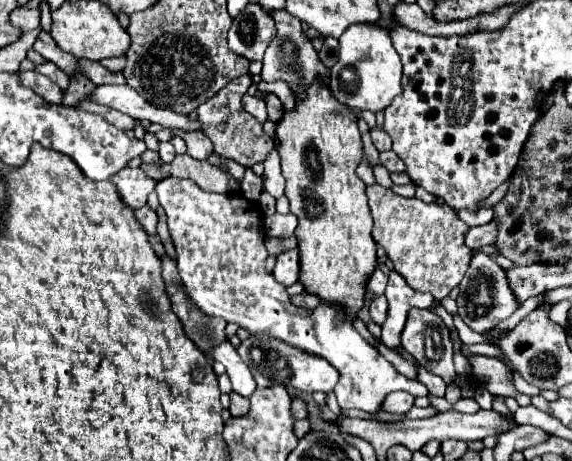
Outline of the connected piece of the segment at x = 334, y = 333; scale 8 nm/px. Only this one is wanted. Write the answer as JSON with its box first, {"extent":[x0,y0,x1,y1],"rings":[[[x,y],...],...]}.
{"extent":[155,177,429,413],"rings":[[[179,177],[157,181],[155,193],[159,197],[159,205],[165,209],[165,215],[169,219],[169,233],[177,251],[177,269],[179,269],[181,281],[185,285],[187,295],[195,301],[195,305],[203,313],[213,317],[223,317],[225,321],[235,321],[237,325],[245,327],[249,333],[273,335],[297,349],[303,349],[327,359],[339,371],[339,381],[335,387],[339,407],[377,413],[381,411],[385,397],[393,391],[409,391],[415,397],[429,395],[423,383],[411,381],[399,375],[395,367],[383,355],[379,355],[377,349],[373,349],[367,341],[363,341],[363,337],[355,331],[353,323],[347,321],[345,315],[341,315],[341,309],[337,305],[321,303],[313,311],[291,305],[285,287],[277,283],[271,273],[265,271],[267,249],[263,245],[263,237],[259,235],[261,211],[257,209],[255,203],[247,201],[243,195],[237,195],[237,193],[223,193],[223,195],[205,193],[195,181],[179,179]]]}

